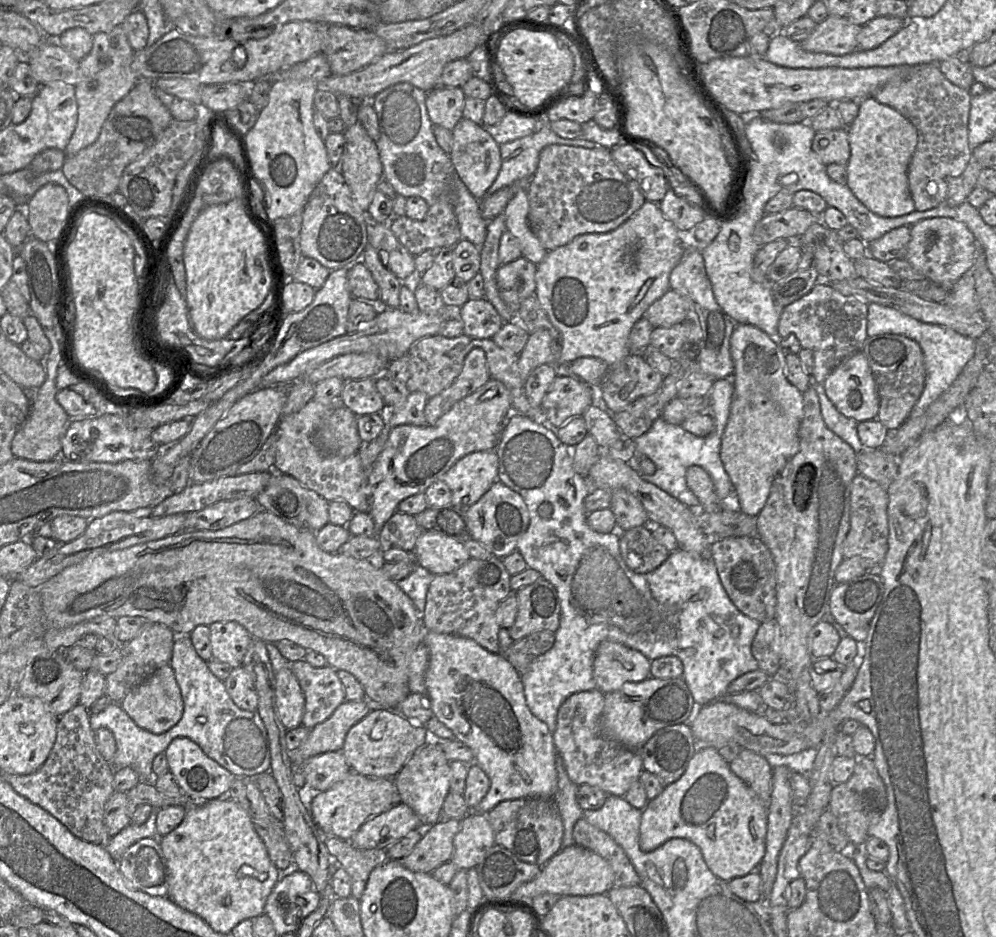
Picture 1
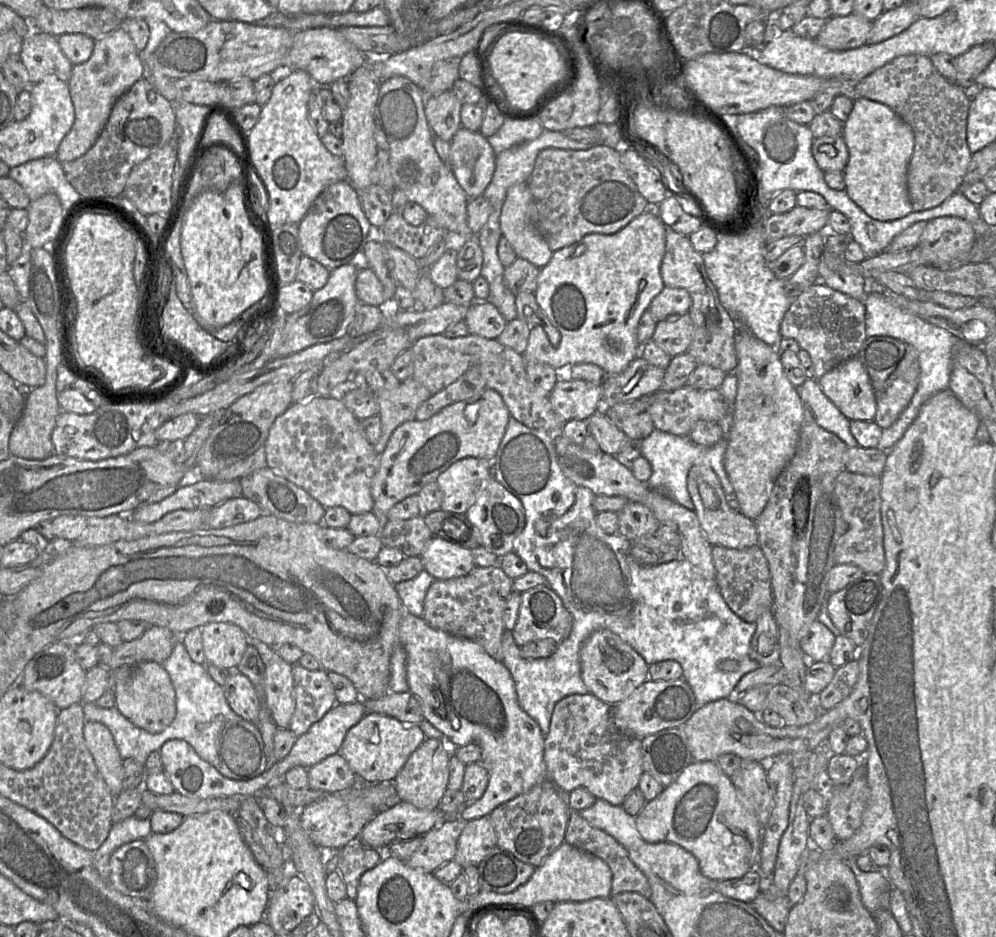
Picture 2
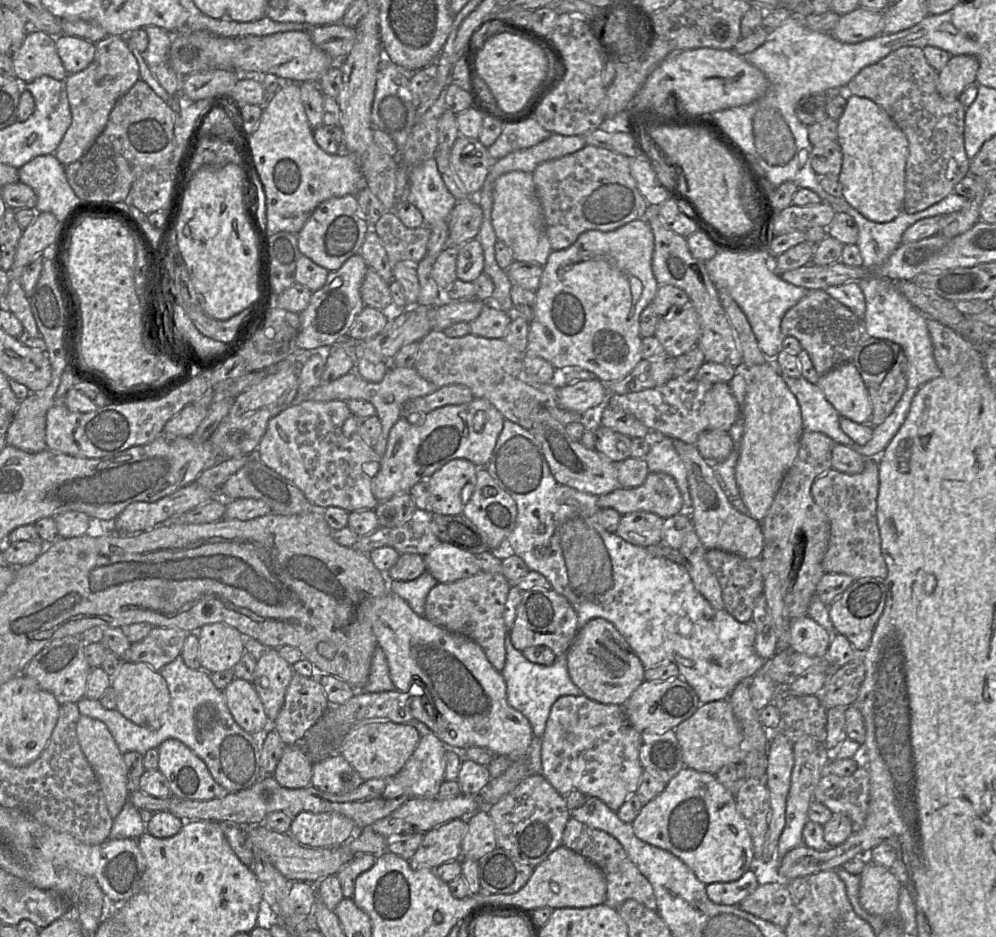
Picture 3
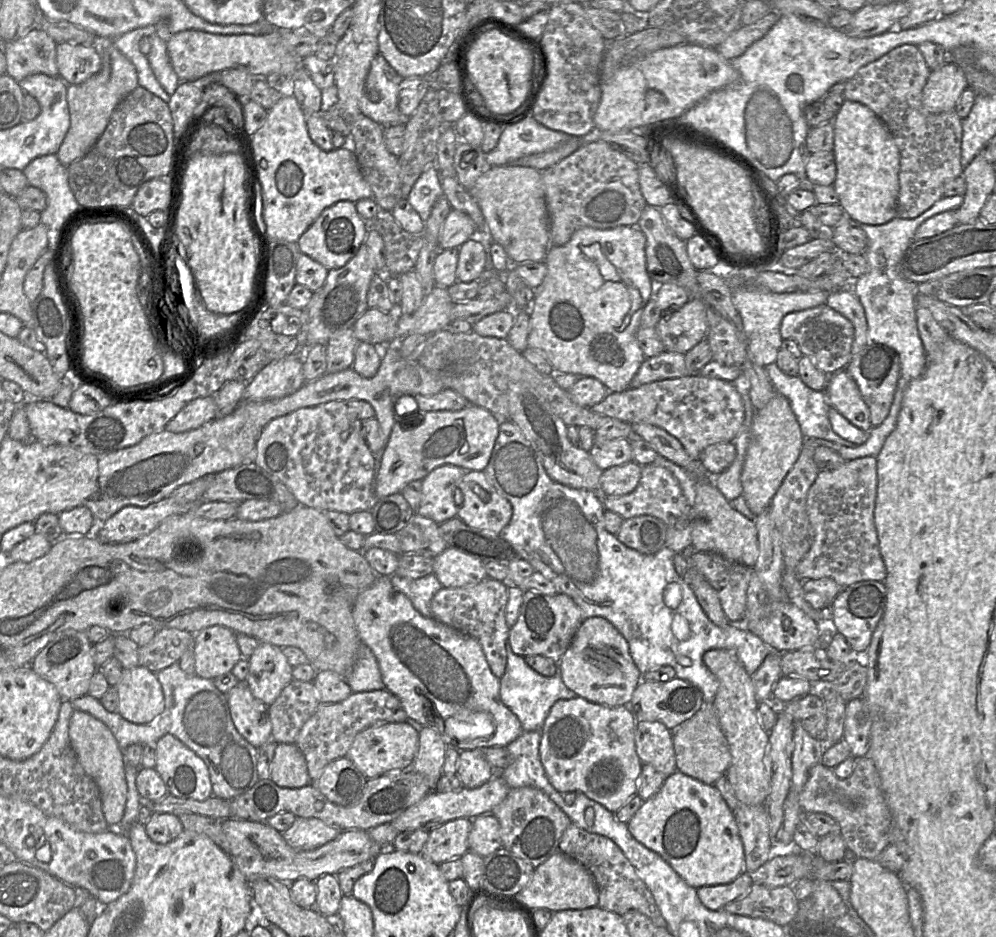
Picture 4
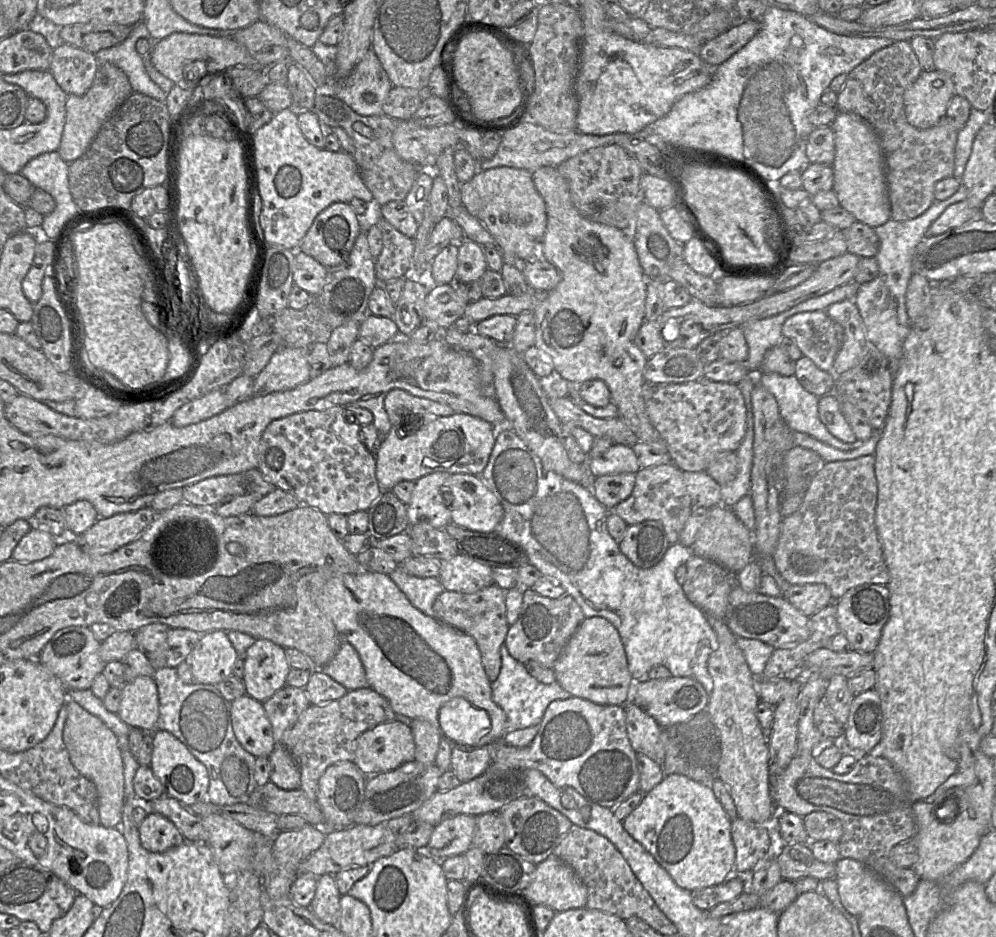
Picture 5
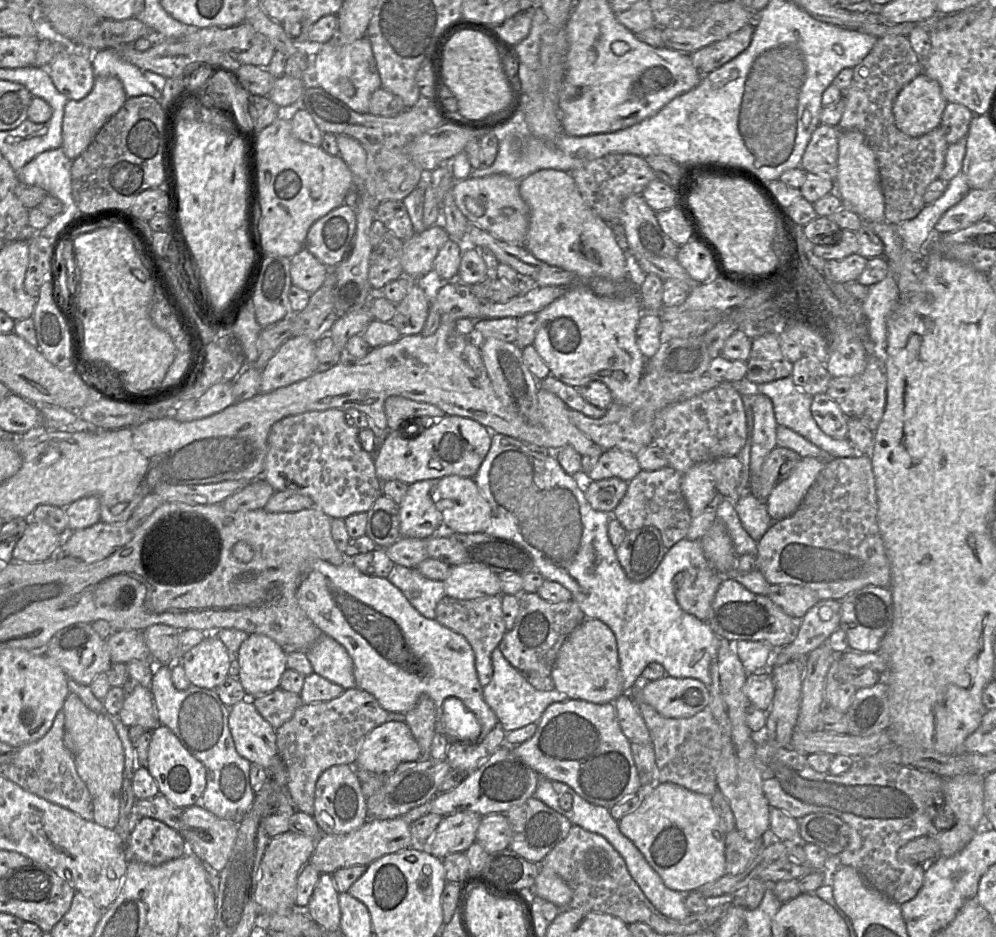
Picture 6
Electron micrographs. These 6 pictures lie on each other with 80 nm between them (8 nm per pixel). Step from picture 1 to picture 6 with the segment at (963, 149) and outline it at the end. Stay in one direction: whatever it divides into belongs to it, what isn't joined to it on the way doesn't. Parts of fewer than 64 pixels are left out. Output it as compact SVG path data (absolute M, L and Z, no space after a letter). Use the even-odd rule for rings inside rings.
M886 35L878 38L868 55L853 68L853 78L843 97L846 106L837 126L842 131L861 132L876 156L881 189L885 201L885 220L898 224L916 217L924 208L924 193L930 183L938 179L945 162L948 143L939 127L920 137L911 137L899 130L894 121L893 104L899 92L922 73L922 66L907 36Z

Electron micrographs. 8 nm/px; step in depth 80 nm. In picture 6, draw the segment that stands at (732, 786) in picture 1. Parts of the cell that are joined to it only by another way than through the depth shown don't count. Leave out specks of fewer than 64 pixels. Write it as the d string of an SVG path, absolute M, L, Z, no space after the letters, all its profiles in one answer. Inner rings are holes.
M671 782L655 783L643 793L639 807L623 816L618 824L621 833L635 844L672 890L688 893L726 874L727 833L722 830L710 796Z

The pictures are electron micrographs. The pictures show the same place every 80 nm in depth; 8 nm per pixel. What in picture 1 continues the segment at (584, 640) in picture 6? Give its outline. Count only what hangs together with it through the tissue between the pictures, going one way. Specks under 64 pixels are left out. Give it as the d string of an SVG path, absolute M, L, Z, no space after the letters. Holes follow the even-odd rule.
M605 640L596 650L593 677L604 694L619 690L626 682L641 682L651 676L651 661L637 650Z

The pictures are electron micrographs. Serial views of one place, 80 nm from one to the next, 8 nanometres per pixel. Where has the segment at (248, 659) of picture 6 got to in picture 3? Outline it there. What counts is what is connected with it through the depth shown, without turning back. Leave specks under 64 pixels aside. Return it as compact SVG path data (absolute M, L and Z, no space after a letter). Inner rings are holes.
M268 649L257 660L252 685L264 706L269 726L283 706L293 674L292 666L279 655L277 649Z

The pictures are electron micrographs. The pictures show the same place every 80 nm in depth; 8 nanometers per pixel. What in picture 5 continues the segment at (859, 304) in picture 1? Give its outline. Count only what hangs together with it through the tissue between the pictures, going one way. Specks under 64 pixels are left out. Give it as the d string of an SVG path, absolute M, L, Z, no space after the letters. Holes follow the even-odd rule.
M826 311L801 312L792 315L782 326L782 335L792 339L802 354L821 370L832 372L844 332Z

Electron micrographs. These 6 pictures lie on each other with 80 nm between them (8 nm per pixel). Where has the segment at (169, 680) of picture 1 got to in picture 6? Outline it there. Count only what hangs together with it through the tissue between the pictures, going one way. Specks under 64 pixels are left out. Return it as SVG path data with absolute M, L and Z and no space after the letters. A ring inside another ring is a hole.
M138 685L126 694L118 717L127 727L139 725L152 731L159 722L150 687Z

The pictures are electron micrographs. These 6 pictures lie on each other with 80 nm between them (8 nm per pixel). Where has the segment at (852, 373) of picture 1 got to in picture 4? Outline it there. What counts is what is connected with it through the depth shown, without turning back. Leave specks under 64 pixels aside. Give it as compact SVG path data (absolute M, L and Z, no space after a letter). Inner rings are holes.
M843 369L829 375L825 395L830 405L851 424L869 433L873 426L870 411L859 388L849 373Z

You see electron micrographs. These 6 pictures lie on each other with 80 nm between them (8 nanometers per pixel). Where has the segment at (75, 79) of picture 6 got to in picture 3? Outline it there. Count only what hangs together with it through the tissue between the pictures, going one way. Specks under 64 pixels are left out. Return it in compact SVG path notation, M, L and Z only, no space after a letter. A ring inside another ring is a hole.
M66 34L59 35L55 39L57 53L68 74L84 70L93 61L96 43Z

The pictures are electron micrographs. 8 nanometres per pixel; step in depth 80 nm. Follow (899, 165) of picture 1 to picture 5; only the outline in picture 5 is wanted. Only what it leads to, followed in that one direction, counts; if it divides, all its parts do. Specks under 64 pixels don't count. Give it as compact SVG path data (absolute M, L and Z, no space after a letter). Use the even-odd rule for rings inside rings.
M839 112L831 125L835 135L835 159L833 162L833 191L840 206L852 213L856 220L875 228L891 219L891 206L885 175L885 161L874 130L861 116L850 112Z

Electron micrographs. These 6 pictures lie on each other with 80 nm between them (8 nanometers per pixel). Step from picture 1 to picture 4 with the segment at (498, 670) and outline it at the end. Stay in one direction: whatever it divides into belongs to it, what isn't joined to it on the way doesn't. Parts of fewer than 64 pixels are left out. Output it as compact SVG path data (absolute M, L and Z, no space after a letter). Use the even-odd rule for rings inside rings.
M377 576L374 583L362 591L356 598L352 615L354 623L362 644L366 645L373 652L381 673L381 678L386 690L398 697L407 717L413 719L423 727L432 728L446 746L454 747L459 752L462 750L484 749L489 747L506 747L509 743L518 738L524 731L517 716L513 714L500 699L500 679L491 671L480 643L473 637L455 630L433 617L424 617L412 605L409 598L396 589L390 576Z

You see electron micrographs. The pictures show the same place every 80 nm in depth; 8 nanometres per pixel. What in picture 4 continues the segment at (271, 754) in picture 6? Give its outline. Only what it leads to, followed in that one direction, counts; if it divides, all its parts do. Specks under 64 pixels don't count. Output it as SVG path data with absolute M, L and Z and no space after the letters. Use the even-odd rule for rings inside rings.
M239 682L226 697L233 724L247 742L259 748L271 739L268 707L252 695L245 682Z

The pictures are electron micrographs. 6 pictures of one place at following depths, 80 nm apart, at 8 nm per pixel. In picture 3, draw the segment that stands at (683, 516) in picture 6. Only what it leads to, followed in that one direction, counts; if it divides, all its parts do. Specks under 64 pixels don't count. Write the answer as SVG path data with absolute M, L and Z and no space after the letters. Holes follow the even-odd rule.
M663 472L649 473L638 487L619 488L598 496L597 505L600 509L613 509L620 515L644 511L653 513L662 519L685 511L675 480Z

